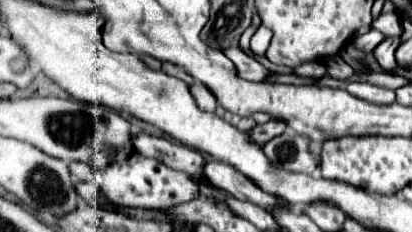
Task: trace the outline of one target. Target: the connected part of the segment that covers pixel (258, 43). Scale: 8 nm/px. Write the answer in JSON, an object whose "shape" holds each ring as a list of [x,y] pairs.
{"shape":[[[260,25],[258,31],[254,33],[252,41],[250,41],[250,49],[252,49],[254,53],[258,53],[258,55],[264,55],[266,49],[268,49],[268,45],[270,45],[270,39],[272,39],[272,31],[270,31],[268,27]]]}

